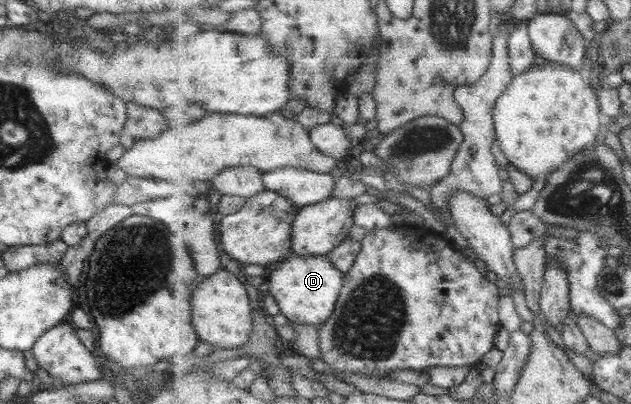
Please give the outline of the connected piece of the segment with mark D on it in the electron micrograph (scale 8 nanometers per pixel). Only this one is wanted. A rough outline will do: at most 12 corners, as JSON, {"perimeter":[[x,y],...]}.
{"perimeter":[[294,255],[270,273],[290,324],[322,325],[345,274],[327,255]]}

